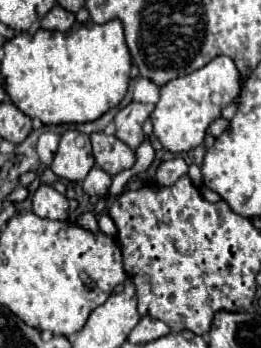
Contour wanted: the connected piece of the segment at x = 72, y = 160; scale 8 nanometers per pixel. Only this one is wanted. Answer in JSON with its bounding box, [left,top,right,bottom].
[51,130,95,182]

